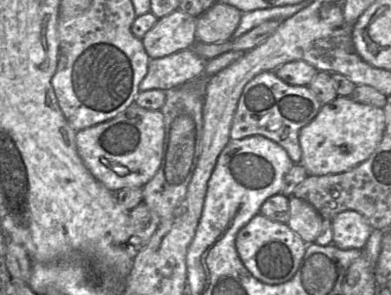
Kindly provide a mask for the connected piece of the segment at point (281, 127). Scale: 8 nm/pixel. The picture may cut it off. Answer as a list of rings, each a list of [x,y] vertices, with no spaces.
[[[274,71],[261,72],[242,91],[233,117],[230,138],[237,140],[254,135],[264,136],[278,143],[291,160],[298,164],[302,158],[299,131],[316,117],[322,106],[309,86],[290,85]]]

